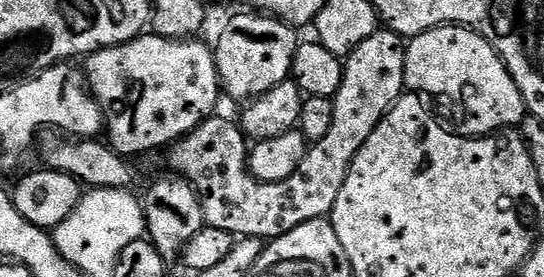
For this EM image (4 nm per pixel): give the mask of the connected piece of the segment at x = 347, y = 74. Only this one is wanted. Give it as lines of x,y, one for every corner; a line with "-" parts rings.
382,27
377,33
368,35
360,47
351,51
345,58
342,70
340,91
332,98
334,102
334,118
332,127
328,127
328,135
324,139
313,142
307,148
304,163
296,167
292,175
283,181
257,181
250,170
248,156
248,138
242,132
237,120
229,121
226,117
215,115
200,122
191,133
179,138
169,146
170,165
177,176
184,178
190,186
198,192
202,200
204,222
216,227
220,231
233,233
235,238
245,239
256,237
269,243
280,235
288,235
288,231
296,231
300,223
320,221
329,218
334,210
336,195
340,195
340,187
344,187
344,179
348,175
350,165
356,159
360,147
372,135
372,131
381,123
382,118
390,112
396,102
404,96
406,89
406,62
407,42
399,33

